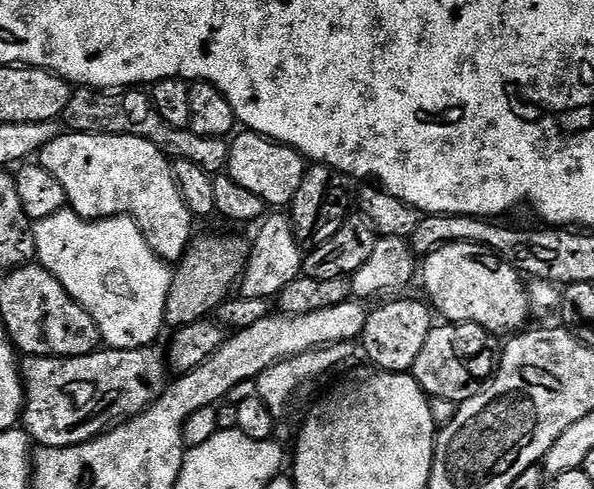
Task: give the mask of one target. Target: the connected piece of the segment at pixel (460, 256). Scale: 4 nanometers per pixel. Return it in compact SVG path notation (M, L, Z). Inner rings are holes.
M444 244L430 253L420 264L420 280L426 287L425 299L432 305L433 311L443 321L459 326L479 324L490 332L506 332L517 334L527 327L526 319L531 319L530 293L524 283L523 273L513 268L507 260L499 259L489 248L481 244Z

